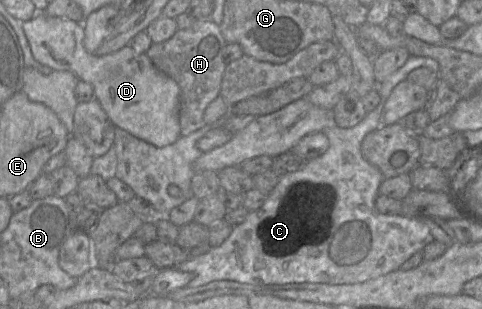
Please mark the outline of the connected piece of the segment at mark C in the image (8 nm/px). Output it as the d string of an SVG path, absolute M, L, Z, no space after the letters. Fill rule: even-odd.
M410 55L406 63L377 84L380 103L354 127L341 128L335 123L326 126L322 132L329 140L327 151L306 162L299 170L279 176L262 206L250 211L246 219L233 226L232 232L220 245L198 256L190 256L177 265L184 272L194 274L187 284L196 288L216 280L233 280L253 285L275 285L290 283L356 284L386 275L400 269L401 265L415 253L434 241L429 228L416 218L403 215L386 215L375 206L378 188L384 177L362 156L360 145L366 134L382 125L382 111L391 90L408 74L419 67L438 73L439 64L430 57Z

